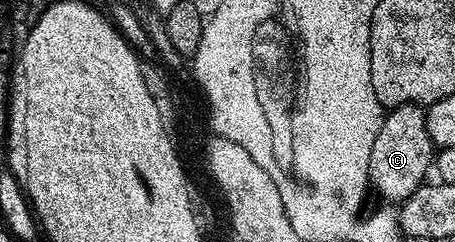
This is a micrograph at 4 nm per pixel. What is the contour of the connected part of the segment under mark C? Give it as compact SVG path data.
M408 103L392 108L379 129L379 137L375 137L375 145L371 145L369 182L372 190L377 190L390 204L400 204L423 186L427 179L425 174L431 171L434 163L435 148L427 133L425 107Z

